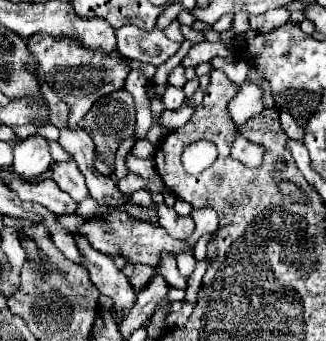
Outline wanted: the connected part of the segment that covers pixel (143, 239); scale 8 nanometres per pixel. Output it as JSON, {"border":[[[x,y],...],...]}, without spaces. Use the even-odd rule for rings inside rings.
{"border":[[[117,209],[117,213],[105,213],[105,217],[109,217],[109,223],[113,225],[113,233],[107,235],[105,231],[101,231],[101,227],[97,225],[89,225],[89,221],[85,221],[77,231],[85,233],[89,237],[89,243],[93,245],[93,249],[105,253],[105,255],[121,255],[127,261],[135,261],[135,263],[145,263],[155,267],[161,259],[163,251],[173,251],[179,253],[183,249],[189,249],[185,241],[177,241],[169,235],[165,235],[165,229],[161,229],[159,225],[155,227],[153,223],[147,221],[135,221],[125,209]]]}

